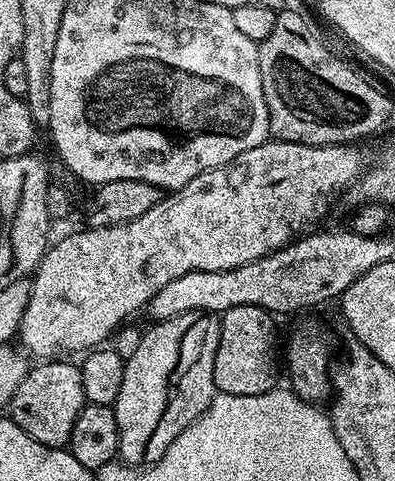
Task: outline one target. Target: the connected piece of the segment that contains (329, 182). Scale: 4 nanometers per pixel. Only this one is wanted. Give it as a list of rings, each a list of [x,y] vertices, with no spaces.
[[[269,140],[258,144],[258,148],[250,148],[246,152],[242,152],[242,156],[230,160],[224,166],[219,166],[194,176],[194,180],[190,180],[190,184],[186,184],[181,190],[171,191],[167,196],[161,197],[160,202],[154,204],[154,208],[150,208],[150,212],[145,212],[143,216],[138,216],[138,220],[130,220],[117,226],[83,228],[84,230],[78,231],[77,234],[68,234],[65,238],[58,239],[57,242],[55,239],[48,249],[44,251],[44,258],[31,275],[30,304],[26,304],[26,312],[22,316],[18,342],[25,346],[23,349],[29,355],[37,354],[37,359],[40,360],[56,360],[61,356],[72,356],[75,350],[84,352],[89,348],[99,347],[101,344],[107,343],[112,335],[131,319],[128,317],[135,310],[143,311],[148,303],[152,301],[152,297],[158,292],[162,292],[162,288],[166,288],[166,284],[170,284],[170,280],[178,280],[178,276],[186,276],[186,272],[222,272],[223,270],[242,268],[242,264],[257,262],[262,256],[272,254],[276,250],[283,250],[301,231],[308,228],[303,228],[303,226],[310,225],[315,220],[316,214],[322,213],[327,208],[328,194],[336,194],[339,190],[346,189],[352,181],[353,185],[365,173],[366,161],[364,162],[358,147],[359,145],[356,144],[311,146],[310,144],[298,144],[297,142]]]

